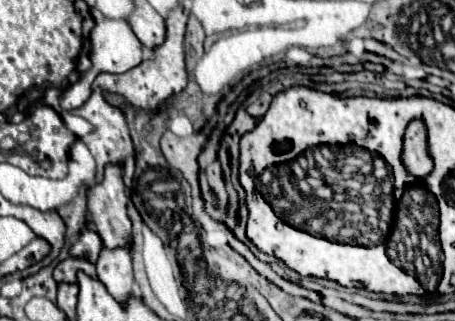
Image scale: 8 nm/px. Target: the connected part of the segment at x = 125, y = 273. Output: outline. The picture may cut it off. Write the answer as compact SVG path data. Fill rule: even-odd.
M102 249L96 261L98 279L104 283L108 293L120 303L128 303L134 295L134 273L128 249Z

